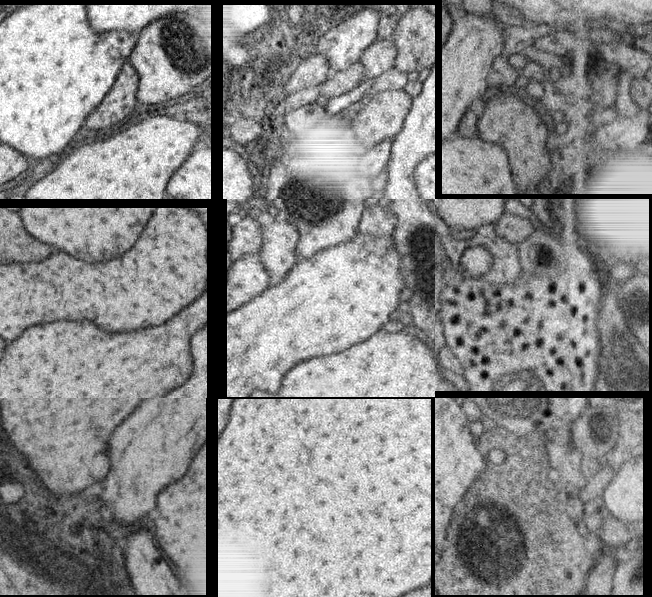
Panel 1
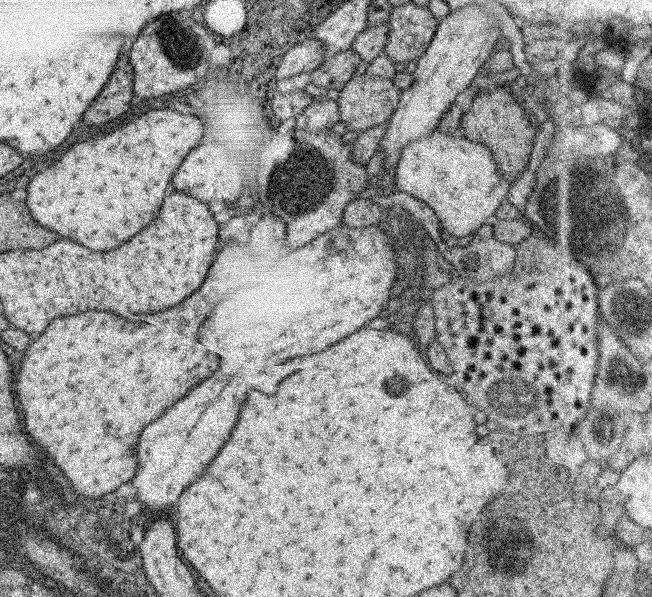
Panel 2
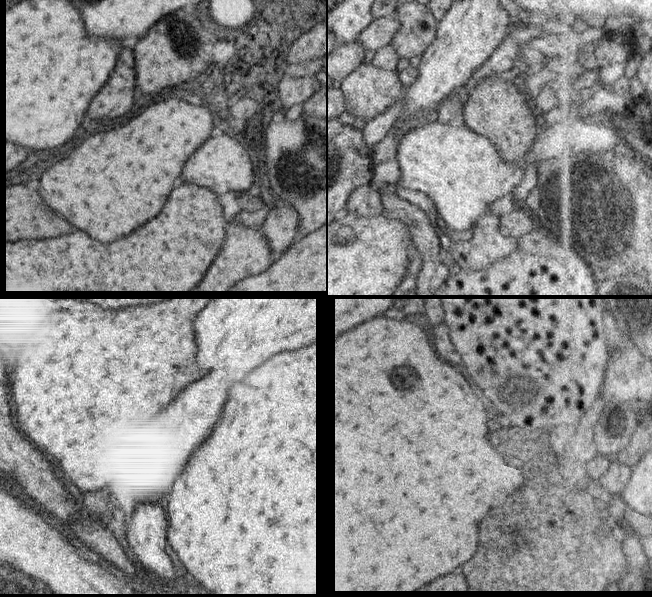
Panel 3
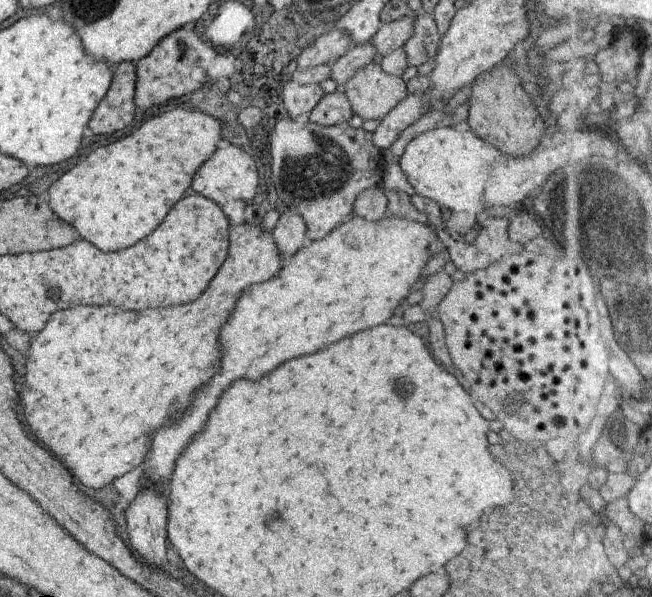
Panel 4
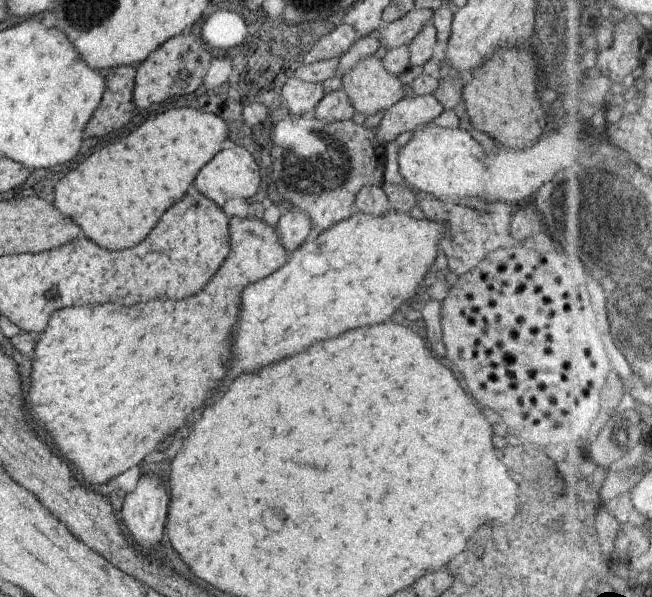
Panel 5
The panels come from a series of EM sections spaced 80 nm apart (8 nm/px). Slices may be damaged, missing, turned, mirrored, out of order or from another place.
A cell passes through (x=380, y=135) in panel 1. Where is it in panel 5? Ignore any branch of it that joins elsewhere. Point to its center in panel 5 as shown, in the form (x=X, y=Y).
(x=368, y=85)

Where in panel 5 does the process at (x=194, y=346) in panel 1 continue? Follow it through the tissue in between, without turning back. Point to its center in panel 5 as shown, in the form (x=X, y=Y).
(x=354, y=275)

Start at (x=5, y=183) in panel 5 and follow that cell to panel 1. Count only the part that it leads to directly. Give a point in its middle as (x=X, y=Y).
(x=4, y=165)

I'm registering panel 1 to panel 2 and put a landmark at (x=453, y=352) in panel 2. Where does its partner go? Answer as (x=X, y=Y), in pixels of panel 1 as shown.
(x=458, y=347)

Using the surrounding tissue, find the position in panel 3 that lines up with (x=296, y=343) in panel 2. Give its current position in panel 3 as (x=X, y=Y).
(x=286, y=339)

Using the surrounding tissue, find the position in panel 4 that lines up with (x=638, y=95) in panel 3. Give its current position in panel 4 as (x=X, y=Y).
(x=645, y=103)

